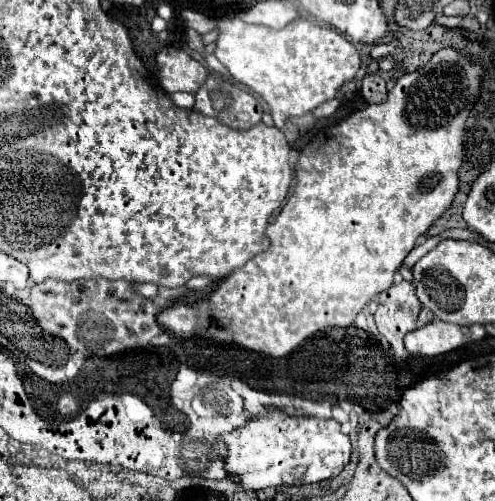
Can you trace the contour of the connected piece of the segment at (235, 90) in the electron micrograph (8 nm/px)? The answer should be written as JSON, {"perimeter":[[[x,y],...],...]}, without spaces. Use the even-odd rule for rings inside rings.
{"perimeter":[[[210,74],[196,92],[194,110],[204,116],[216,116],[222,124],[236,130],[248,130],[262,118],[262,106],[246,88]]]}

